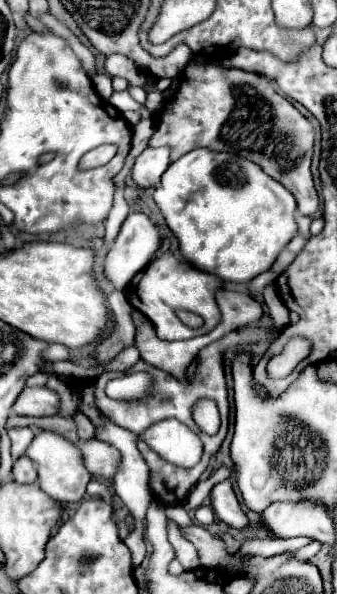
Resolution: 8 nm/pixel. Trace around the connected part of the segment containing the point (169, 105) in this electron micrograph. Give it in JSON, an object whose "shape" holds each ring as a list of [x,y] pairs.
{"shape":[[[191,58],[181,74],[181,86],[171,100],[163,104],[159,118],[159,130],[151,136],[149,146],[169,146],[171,160],[175,162],[183,154],[191,152],[193,148],[205,146],[215,152],[231,152],[239,154],[255,164],[259,164],[271,178],[281,182],[297,200],[297,208],[305,216],[313,216],[319,208],[319,198],[313,186],[311,176],[311,154],[313,154],[313,130],[311,124],[303,118],[303,114],[283,96],[275,92],[269,80],[255,72],[245,72],[237,68],[217,66],[215,60],[201,60]]]}

